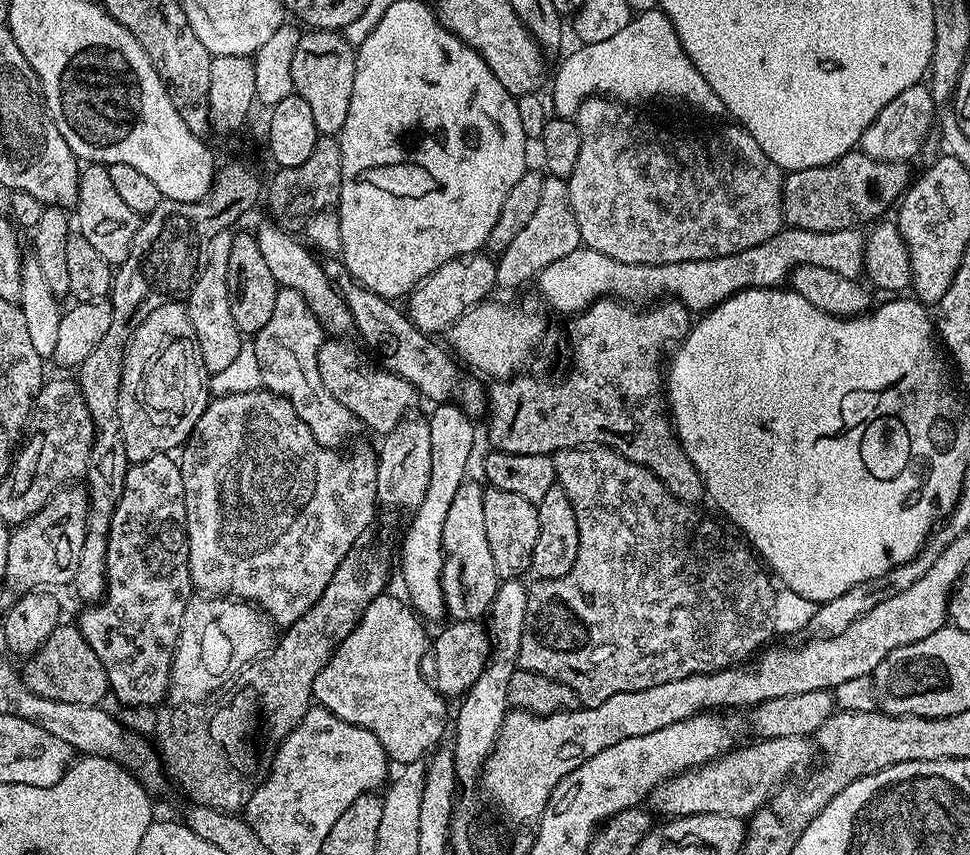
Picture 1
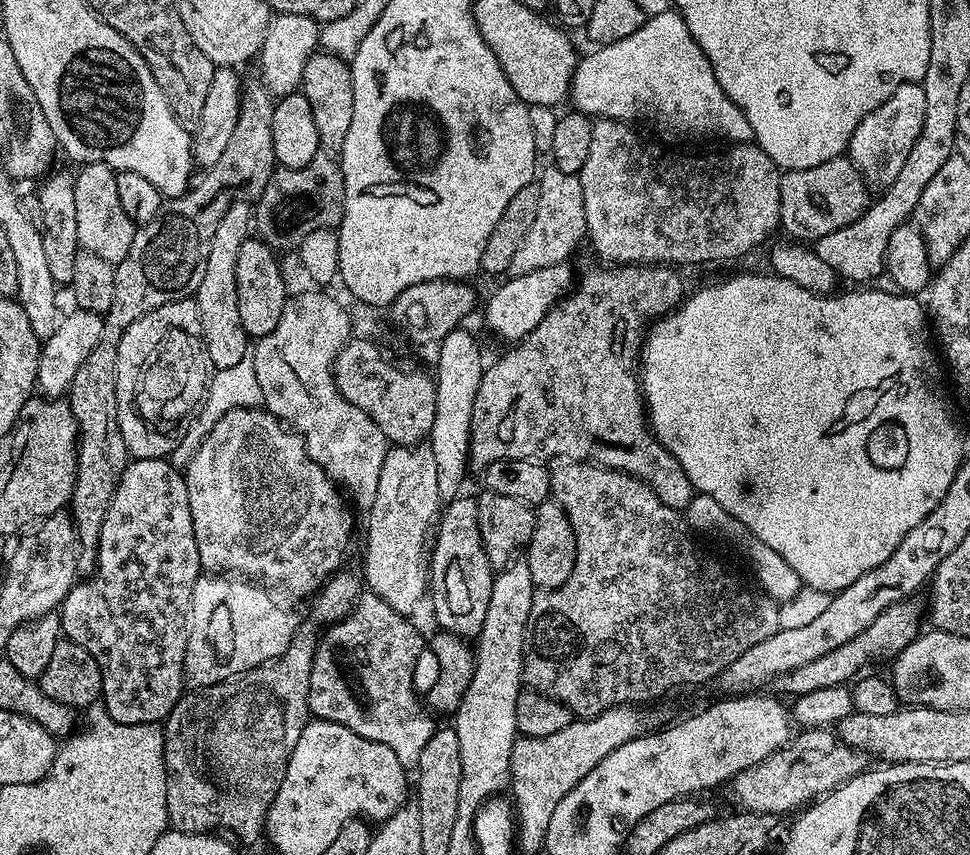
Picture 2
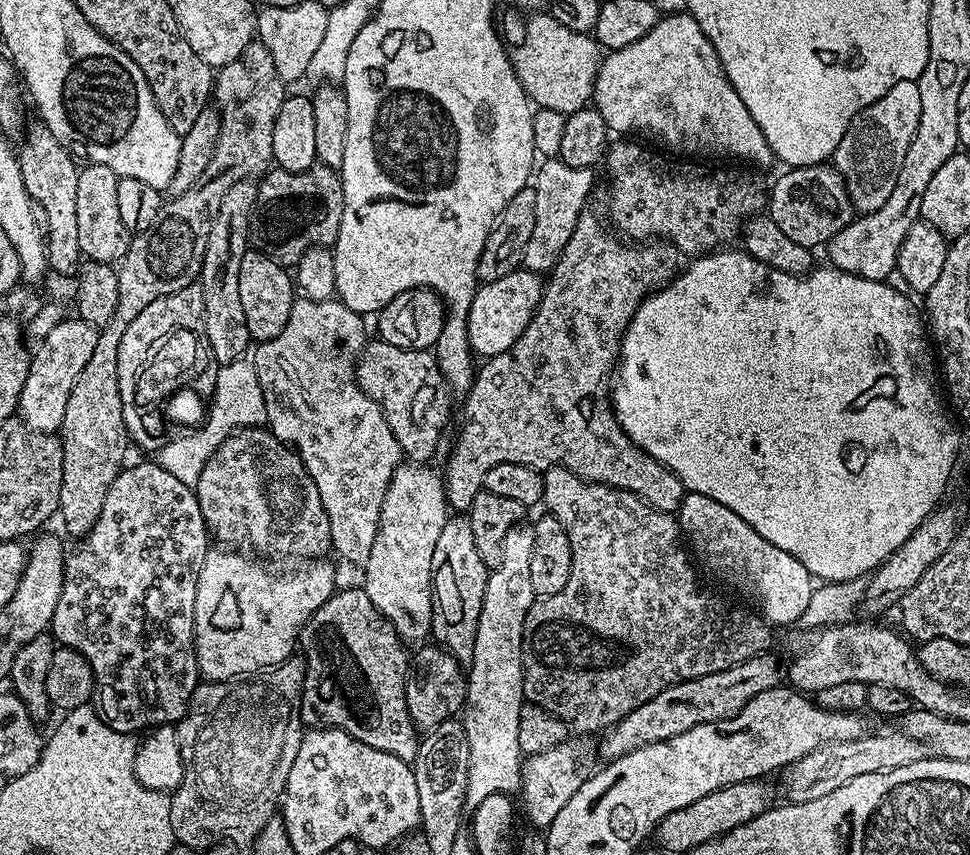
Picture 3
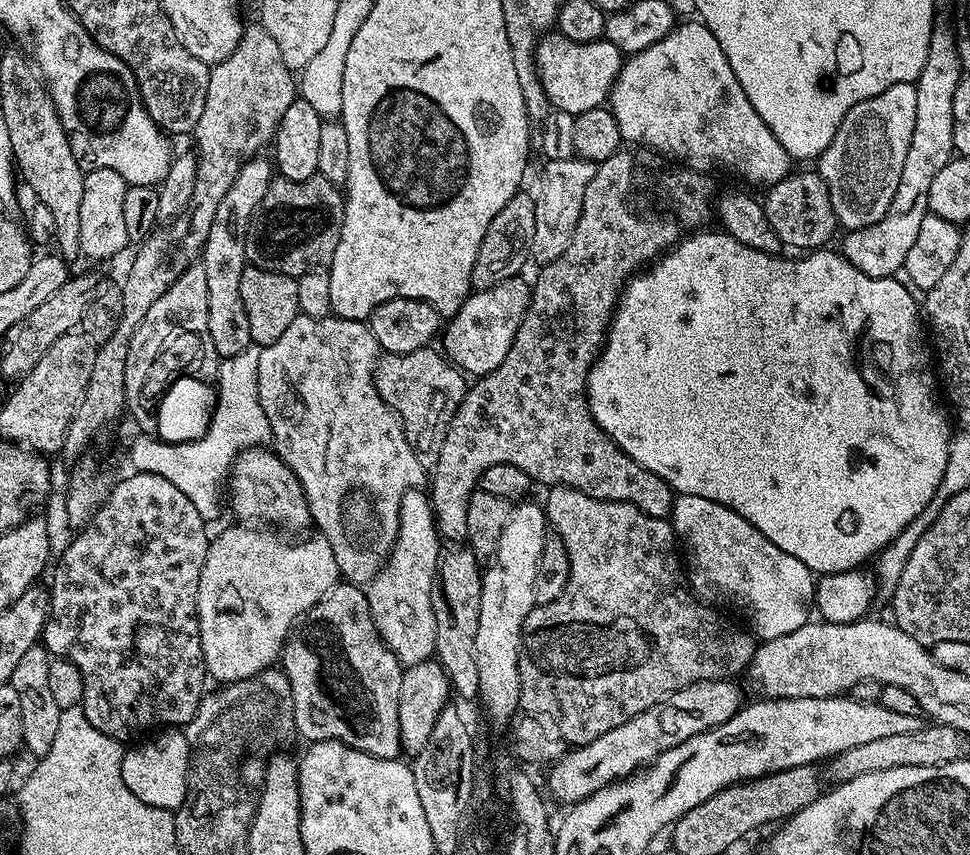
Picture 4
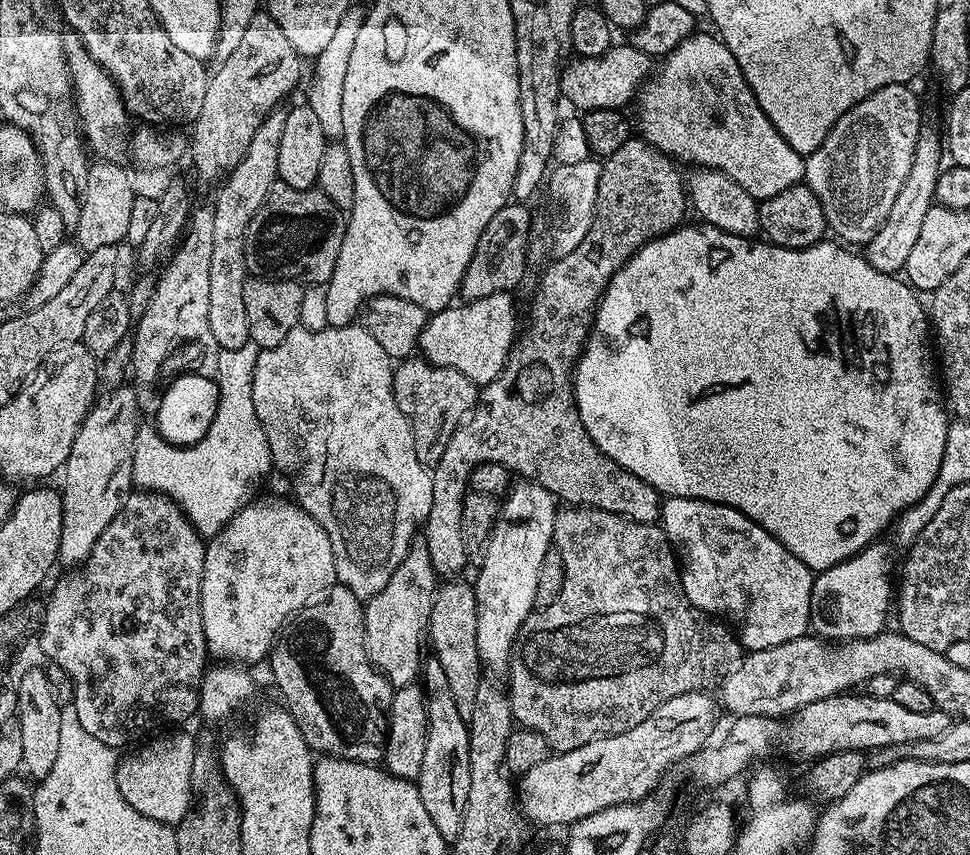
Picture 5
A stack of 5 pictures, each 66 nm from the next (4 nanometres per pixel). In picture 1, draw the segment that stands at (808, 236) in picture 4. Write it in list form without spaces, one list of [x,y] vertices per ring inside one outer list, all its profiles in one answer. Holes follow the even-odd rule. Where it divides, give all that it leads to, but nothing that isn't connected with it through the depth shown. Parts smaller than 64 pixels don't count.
[[[853,150],[826,166],[789,172],[782,190],[784,223],[789,228],[815,232],[837,232],[871,225],[904,195],[910,183],[908,167],[899,160],[875,160],[862,151]]]

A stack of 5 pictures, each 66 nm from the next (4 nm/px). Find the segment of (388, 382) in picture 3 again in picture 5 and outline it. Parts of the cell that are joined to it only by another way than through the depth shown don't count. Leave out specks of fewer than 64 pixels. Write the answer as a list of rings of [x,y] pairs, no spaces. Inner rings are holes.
[[[405,358],[395,365],[392,389],[398,410],[406,414],[412,427],[418,462],[425,466],[435,466],[442,458],[442,450],[446,450],[446,442],[450,442],[454,430],[460,428],[475,408],[477,384],[470,382],[466,374],[458,374],[458,370],[439,368],[423,358]]]

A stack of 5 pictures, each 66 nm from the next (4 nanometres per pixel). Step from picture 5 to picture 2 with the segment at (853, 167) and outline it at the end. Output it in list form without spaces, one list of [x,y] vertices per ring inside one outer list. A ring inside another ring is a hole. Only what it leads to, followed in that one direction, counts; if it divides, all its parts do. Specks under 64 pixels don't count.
[[[923,83],[903,84],[875,108],[854,130],[846,149],[847,159],[851,160],[869,185],[887,186],[898,178],[906,163],[918,134],[922,130],[922,118],[926,118],[926,90]]]

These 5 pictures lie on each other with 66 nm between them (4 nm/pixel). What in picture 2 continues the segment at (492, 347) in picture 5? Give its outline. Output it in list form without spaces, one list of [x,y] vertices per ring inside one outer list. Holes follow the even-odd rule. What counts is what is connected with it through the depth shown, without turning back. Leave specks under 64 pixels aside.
[[[565,262],[554,266],[542,266],[542,270],[530,270],[530,274],[521,276],[508,276],[505,284],[500,284],[492,292],[492,297],[488,300],[488,305],[484,308],[484,320],[488,323],[488,328],[496,336],[501,336],[507,342],[523,340],[524,335],[538,326],[542,318],[556,305],[556,303],[567,296],[574,284],[574,272],[572,276],[571,263]]]

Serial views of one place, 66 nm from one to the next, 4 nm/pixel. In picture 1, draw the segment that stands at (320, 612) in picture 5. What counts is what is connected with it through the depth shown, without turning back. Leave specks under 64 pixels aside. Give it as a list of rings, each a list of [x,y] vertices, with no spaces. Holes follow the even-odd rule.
[[[385,594],[385,595],[379,596],[378,598],[374,598],[374,602],[370,602],[370,606],[366,606],[366,610],[362,614],[362,618],[354,626],[354,630],[352,631],[352,633],[350,633],[349,636],[347,636],[338,645],[338,647],[336,647],[335,650],[332,651],[332,657],[330,657],[330,659],[326,662],[326,666],[323,668],[322,671],[320,671],[320,673],[318,674],[318,678],[314,678],[314,690],[312,691],[313,701],[315,701],[315,703],[317,705],[319,705],[319,707],[325,708],[326,710],[330,710],[330,714],[334,714],[338,718],[342,718],[342,722],[350,722],[354,726],[362,726],[366,730],[370,730],[370,734],[374,734],[375,736],[377,736],[377,738],[379,738],[380,741],[382,742],[382,746],[384,747],[384,749],[388,751],[389,761],[396,763],[396,760],[397,760],[397,762],[398,762],[397,765],[400,765],[400,766],[403,766],[405,764],[415,764],[417,762],[423,761],[425,759],[425,757],[427,757],[429,755],[429,753],[431,753],[433,751],[433,749],[435,749],[437,747],[437,745],[439,745],[441,743],[441,741],[443,741],[440,739],[443,738],[444,731],[446,731],[447,728],[449,731],[449,728],[450,728],[450,712],[449,712],[449,716],[448,716],[449,701],[447,699],[445,699],[445,697],[441,696],[439,692],[436,691],[435,687],[433,687],[433,685],[430,683],[429,677],[428,677],[428,680],[426,677],[424,677],[424,660],[425,660],[425,664],[426,664],[426,657],[429,655],[429,652],[430,652],[430,632],[429,632],[429,636],[428,636],[428,632],[426,629],[424,629],[424,627],[426,627],[425,621],[423,619],[421,619],[420,616],[418,616],[416,614],[416,612],[414,612],[413,609],[411,607],[409,607],[409,605],[407,603],[405,603],[405,601],[403,599],[401,599],[401,601],[400,601],[398,597],[391,596],[391,594]]]

